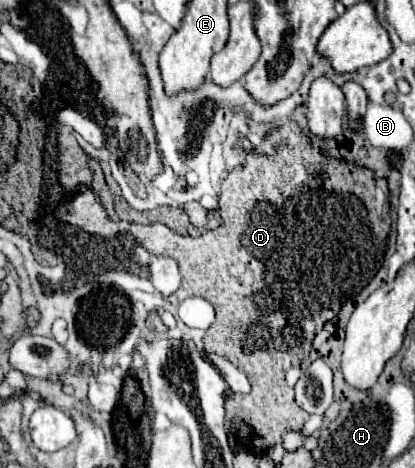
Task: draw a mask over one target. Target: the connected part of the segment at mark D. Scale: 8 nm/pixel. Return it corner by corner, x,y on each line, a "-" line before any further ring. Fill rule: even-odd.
289,120
263,140
261,154
249,154
245,166
225,178
219,196
223,224
201,236
179,236
163,224
139,226
113,222
91,190
79,192
63,202
57,208
57,218
105,238
129,230
151,254
177,260
181,286
169,300
177,304
183,298
201,296
213,304
217,318
203,338
203,350
223,356
243,370
251,382
251,394
229,396
229,400
225,400
227,424
233,430
237,428
241,440
253,446
255,452
265,452
265,448
281,442
287,430
301,430
309,420
309,414
295,404
293,396
283,396
285,372
309,356
315,334
321,332
323,326
339,314
341,306
351,296
359,294
383,266
391,232
389,212
391,202
385,178
375,178
373,170
347,162
345,158
323,154
321,148
311,144
299,124

